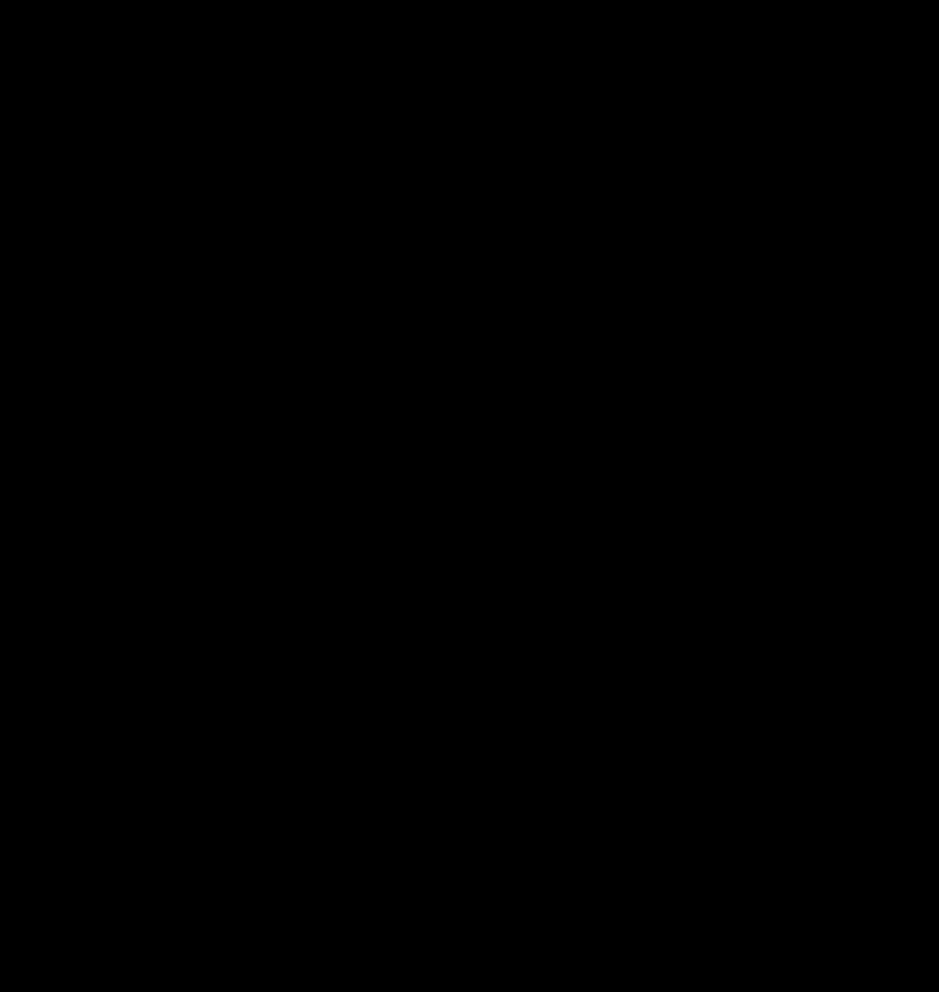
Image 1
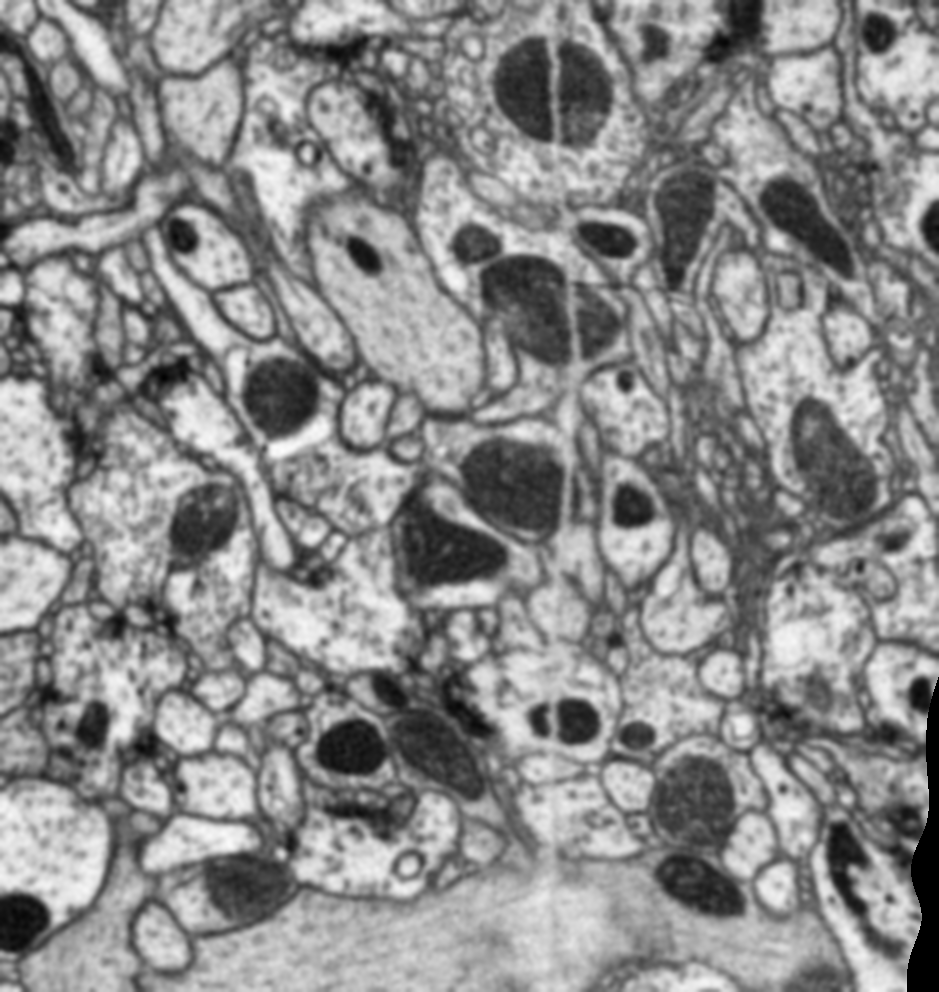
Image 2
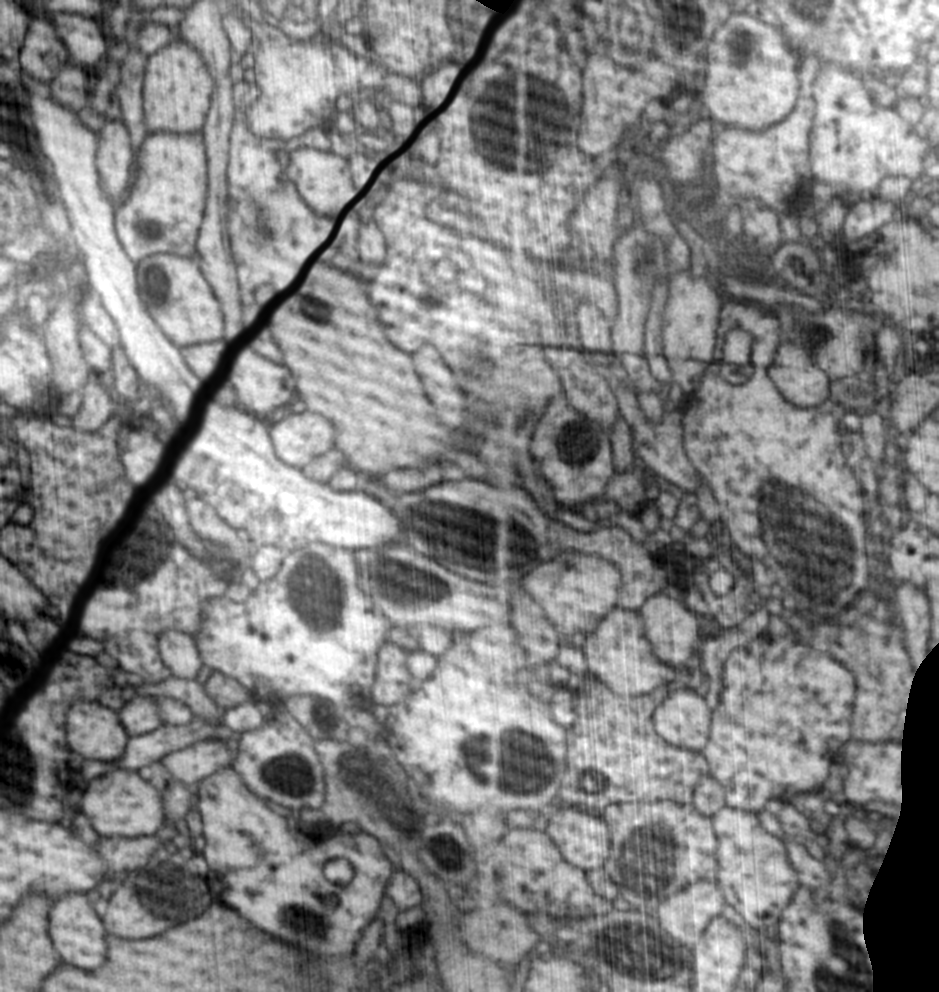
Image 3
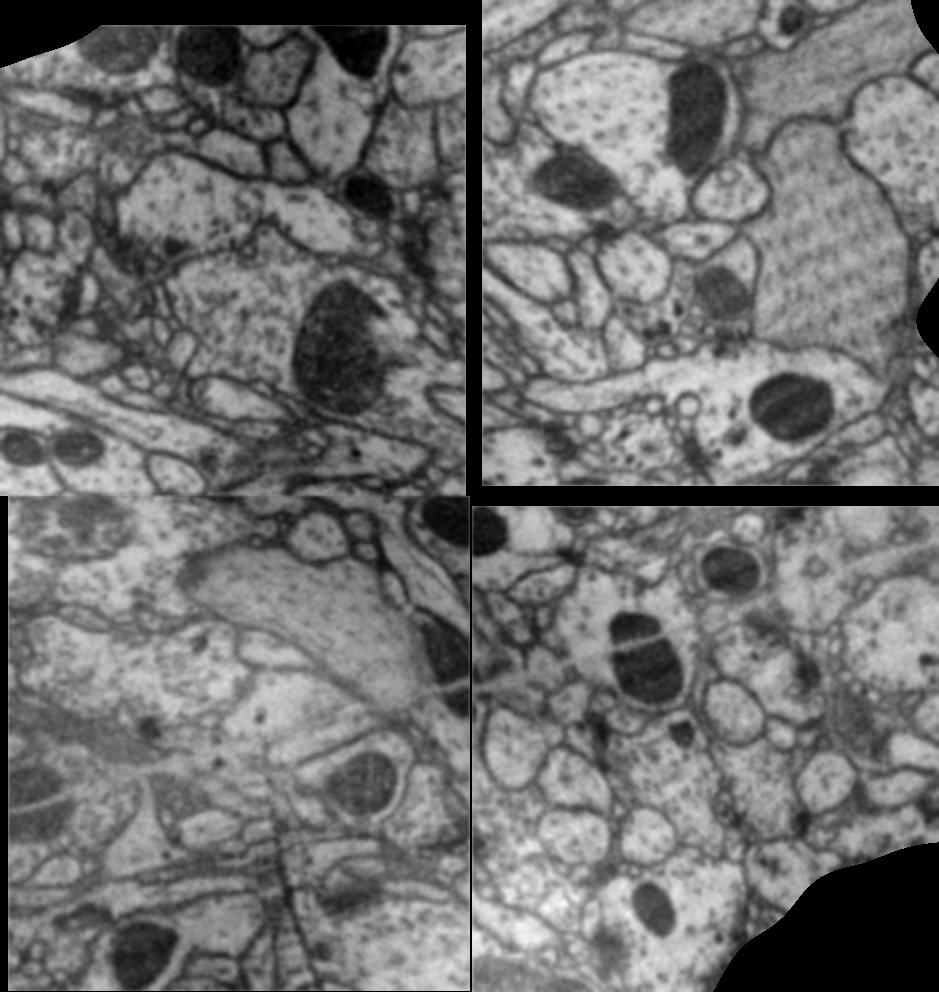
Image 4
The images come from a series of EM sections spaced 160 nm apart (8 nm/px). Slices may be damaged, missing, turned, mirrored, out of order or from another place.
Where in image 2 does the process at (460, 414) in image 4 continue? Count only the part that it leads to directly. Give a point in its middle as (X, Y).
(248, 647)

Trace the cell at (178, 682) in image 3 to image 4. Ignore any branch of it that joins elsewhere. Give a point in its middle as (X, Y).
(757, 410)

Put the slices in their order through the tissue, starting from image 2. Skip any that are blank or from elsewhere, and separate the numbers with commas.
2, 3, 4

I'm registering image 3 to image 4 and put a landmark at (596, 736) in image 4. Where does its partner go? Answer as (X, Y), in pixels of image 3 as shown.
(576, 692)

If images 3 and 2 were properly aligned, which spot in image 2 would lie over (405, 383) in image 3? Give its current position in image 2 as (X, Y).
(472, 331)

